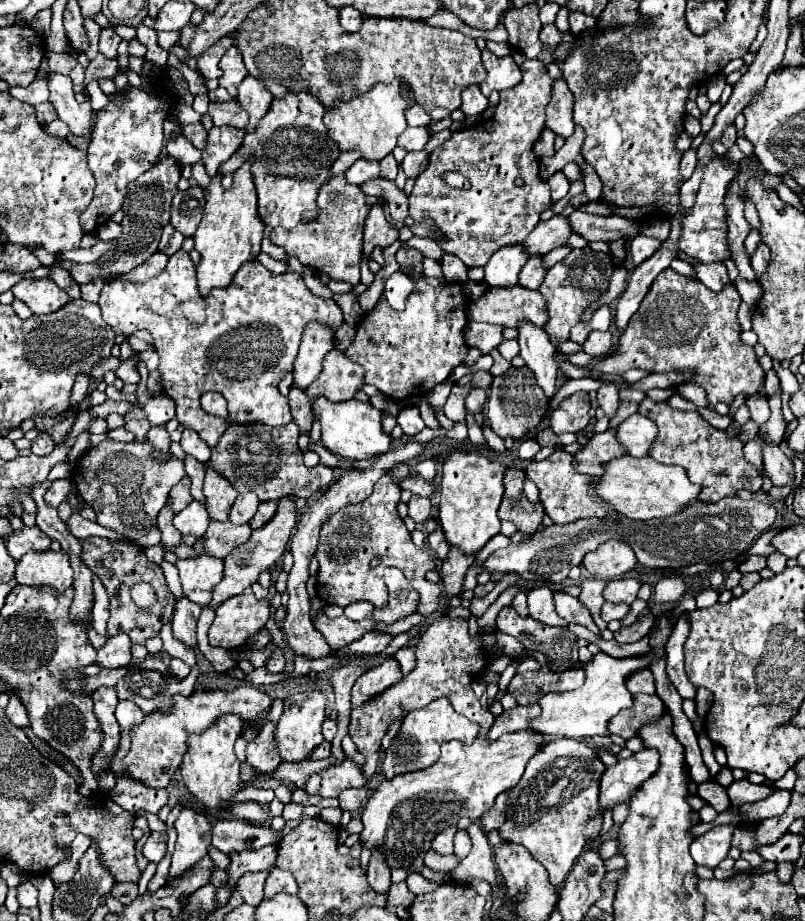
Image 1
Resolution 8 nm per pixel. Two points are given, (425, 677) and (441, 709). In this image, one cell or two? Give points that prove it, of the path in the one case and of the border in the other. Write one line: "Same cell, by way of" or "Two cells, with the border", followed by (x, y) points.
Two cells, with the border (402, 721), (408, 713), (421, 709), (436, 699), (447, 697), (454, 711), (480, 726), (478, 736)

